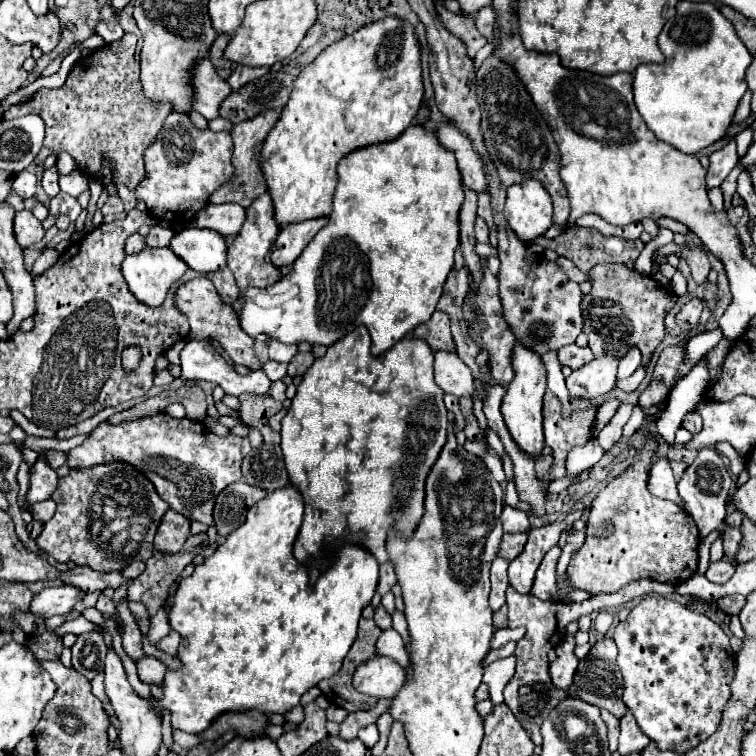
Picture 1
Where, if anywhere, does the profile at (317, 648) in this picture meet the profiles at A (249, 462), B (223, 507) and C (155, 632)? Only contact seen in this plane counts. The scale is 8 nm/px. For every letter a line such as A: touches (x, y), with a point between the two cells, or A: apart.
A: touches (277, 489)
B: touches (246, 516)
C: touches (168, 622)

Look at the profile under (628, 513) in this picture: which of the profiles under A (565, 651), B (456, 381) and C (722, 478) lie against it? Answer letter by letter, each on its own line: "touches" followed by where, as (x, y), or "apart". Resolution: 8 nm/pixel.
A: apart
B: apart
C: touches (692, 519)

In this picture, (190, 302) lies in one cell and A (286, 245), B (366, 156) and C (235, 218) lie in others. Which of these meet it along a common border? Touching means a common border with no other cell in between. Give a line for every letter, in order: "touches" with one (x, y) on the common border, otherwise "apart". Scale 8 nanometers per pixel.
A: apart
B: touches (241, 326)
C: apart

